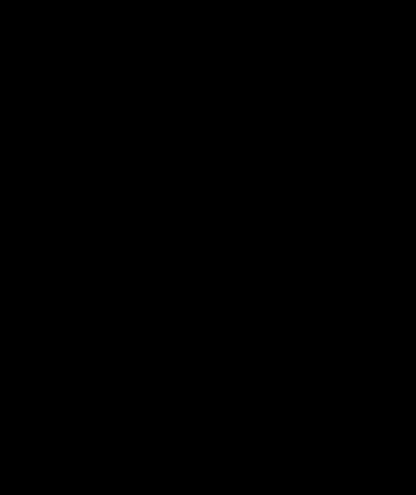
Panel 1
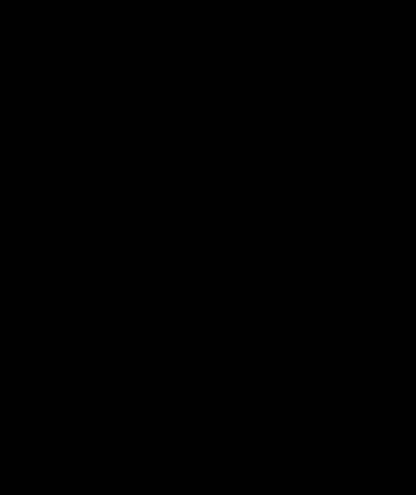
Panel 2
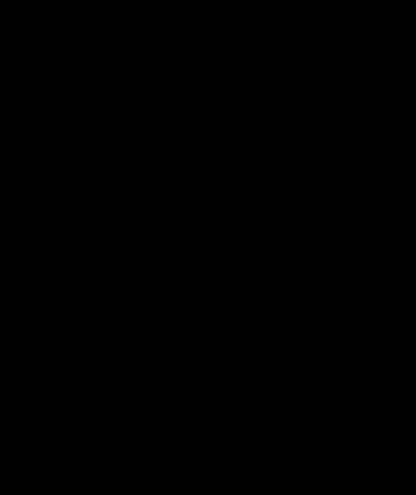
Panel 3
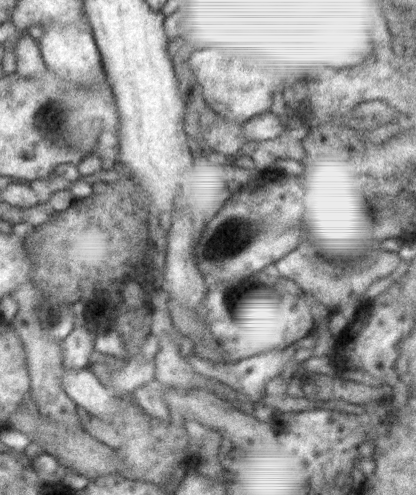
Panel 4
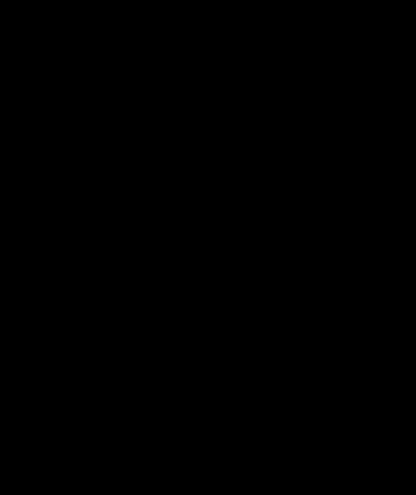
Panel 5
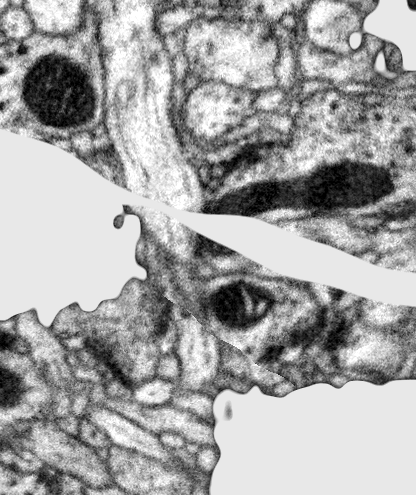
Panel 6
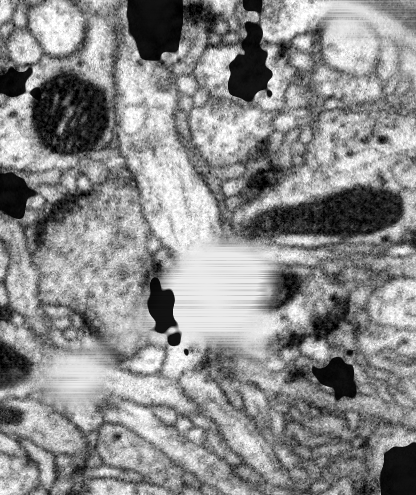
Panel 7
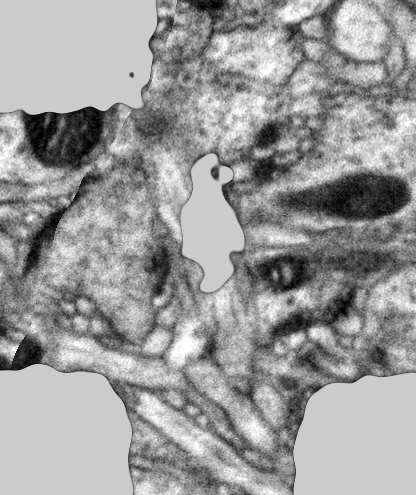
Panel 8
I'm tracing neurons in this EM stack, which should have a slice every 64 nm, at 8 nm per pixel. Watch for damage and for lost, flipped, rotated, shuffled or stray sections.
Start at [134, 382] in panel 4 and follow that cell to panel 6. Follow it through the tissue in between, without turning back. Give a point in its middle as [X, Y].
[157, 392]

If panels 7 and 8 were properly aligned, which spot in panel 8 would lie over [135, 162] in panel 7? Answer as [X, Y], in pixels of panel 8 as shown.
[141, 147]

